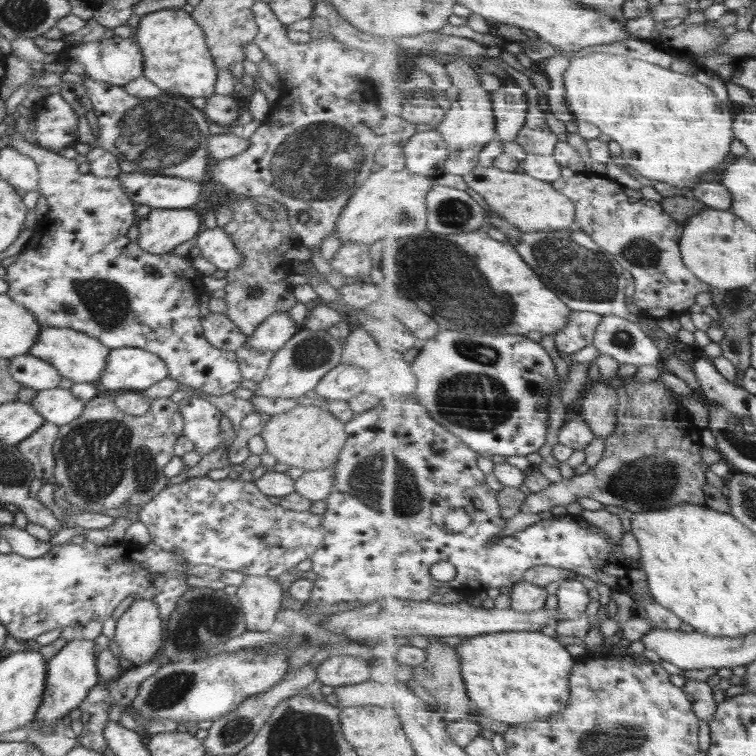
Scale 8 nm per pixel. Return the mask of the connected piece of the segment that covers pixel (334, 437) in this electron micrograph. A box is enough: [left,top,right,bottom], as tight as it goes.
[259,404,348,471]

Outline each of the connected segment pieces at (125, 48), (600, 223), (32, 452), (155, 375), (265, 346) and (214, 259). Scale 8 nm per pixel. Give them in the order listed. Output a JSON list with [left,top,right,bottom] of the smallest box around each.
[[51,35,143,87],[552,172,713,321],[17,421,58,478],[98,348,168,392],[248,312,299,352],[194,227,241,272]]

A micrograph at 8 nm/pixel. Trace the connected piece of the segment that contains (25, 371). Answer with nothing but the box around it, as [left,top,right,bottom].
[7,354,63,392]

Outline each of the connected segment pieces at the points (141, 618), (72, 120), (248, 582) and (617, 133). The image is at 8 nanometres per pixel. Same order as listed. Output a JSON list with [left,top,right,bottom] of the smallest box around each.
[[114,600,164,667],[33,94,79,153],[237,575,283,633],[564,53,736,193]]

